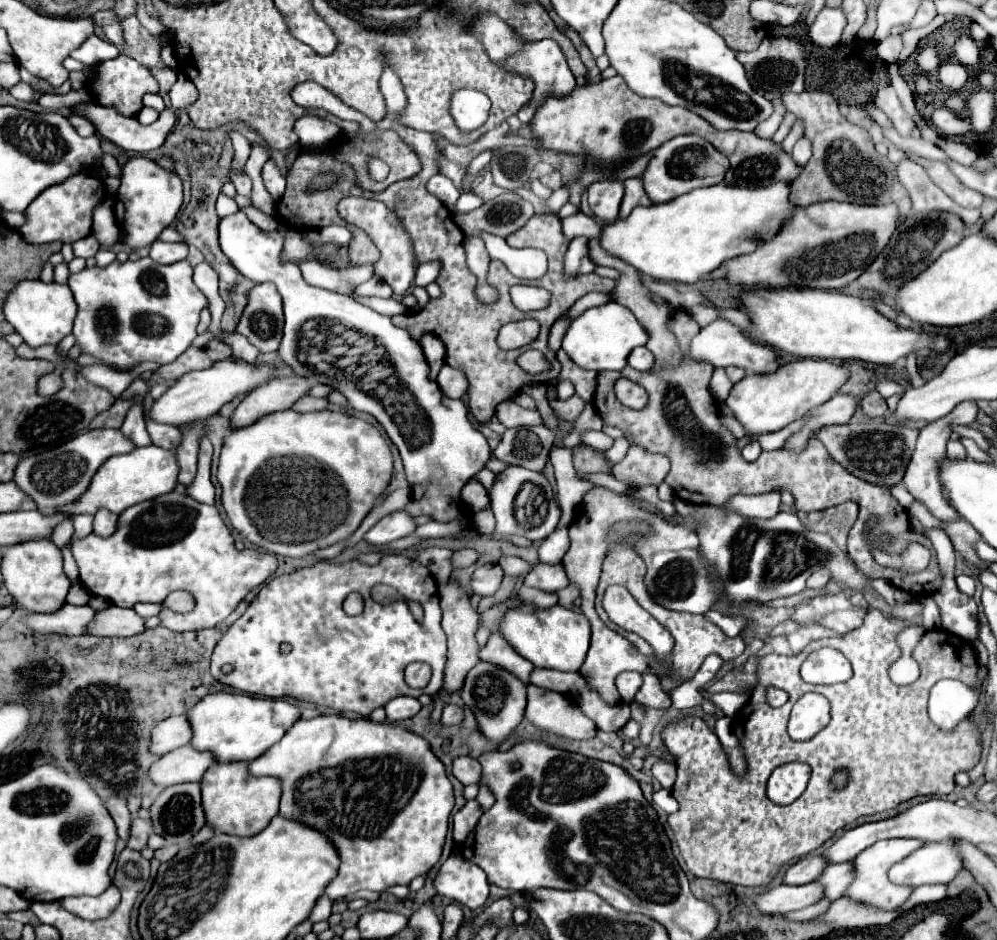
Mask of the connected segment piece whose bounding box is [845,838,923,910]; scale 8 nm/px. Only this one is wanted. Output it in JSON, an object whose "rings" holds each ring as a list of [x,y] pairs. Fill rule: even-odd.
{"rings":[[[897,838],[897,840],[879,840],[875,842],[871,848],[863,850],[853,862],[855,862],[855,872],[857,872],[857,878],[855,882],[849,886],[849,890],[845,892],[845,896],[849,898],[855,898],[857,902],[863,902],[863,904],[869,904],[869,906],[877,906],[877,908],[885,908],[885,910],[891,910],[891,908],[897,908],[901,906],[913,892],[911,886],[897,886],[893,884],[889,878],[887,878],[887,872],[889,872],[889,866],[893,866],[895,862],[903,860],[905,856],[909,856],[913,850],[919,850],[923,846],[921,840],[913,840],[913,838]]]}

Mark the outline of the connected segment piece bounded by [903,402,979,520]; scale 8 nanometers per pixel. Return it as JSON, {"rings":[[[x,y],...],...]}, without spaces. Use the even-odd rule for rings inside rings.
{"rings":[[[961,402],[961,404],[957,404],[957,406],[951,410],[951,414],[947,414],[945,418],[941,418],[941,420],[929,424],[927,428],[923,428],[923,430],[919,432],[917,446],[915,446],[913,456],[911,456],[911,462],[909,462],[907,470],[905,470],[903,484],[905,484],[905,488],[909,490],[909,494],[911,494],[915,500],[923,502],[923,504],[927,506],[927,510],[929,510],[935,518],[939,518],[939,520],[957,520],[957,518],[959,518],[959,514],[957,514],[957,512],[949,506],[949,502],[943,498],[941,482],[939,482],[939,476],[937,476],[939,466],[941,466],[941,460],[945,458],[945,446],[947,446],[947,440],[949,440],[949,434],[951,434],[951,426],[961,424],[961,422],[969,422],[969,424],[975,422],[977,412],[979,412],[977,402]]]}

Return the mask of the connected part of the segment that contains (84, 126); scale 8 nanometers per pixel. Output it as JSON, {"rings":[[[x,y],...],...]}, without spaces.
{"rings":[[[69,116],[69,122],[71,122],[71,126],[77,130],[77,134],[81,134],[81,136],[93,136],[93,134],[95,134],[95,128],[93,128],[93,124],[91,124],[87,118]]]}

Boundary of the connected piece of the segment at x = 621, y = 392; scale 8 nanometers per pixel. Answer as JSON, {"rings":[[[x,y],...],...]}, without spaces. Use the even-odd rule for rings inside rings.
{"rings":[[[621,378],[615,384],[615,394],[621,400],[621,404],[625,404],[629,408],[639,410],[639,408],[645,408],[645,404],[647,404],[647,392],[639,384],[635,384],[631,380],[625,380],[625,378]]]}

